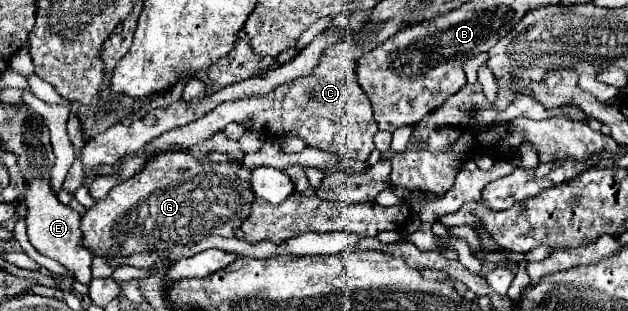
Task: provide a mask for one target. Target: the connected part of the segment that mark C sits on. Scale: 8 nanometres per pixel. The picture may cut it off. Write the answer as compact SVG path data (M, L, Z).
M347 39L335 47L329 47L323 53L321 63L317 65L313 75L301 77L297 81L289 81L289 83L277 87L273 93L267 93L261 97L245 97L245 99L221 103L205 117L201 117L189 125L171 129L169 133L157 137L157 141L151 141L147 145L147 149L141 149L133 155L127 153L121 159L121 173L97 177L89 185L91 197L93 199L105 197L105 193L109 193L109 189L113 185L117 185L117 181L121 181L121 177L131 177L133 173L137 173L137 169L141 169L141 161L145 161L145 157L149 157L149 153L161 153L161 149L173 149L173 147L187 149L187 147L199 145L201 141L205 141L209 135L223 129L231 121L253 119L255 121L253 129L269 131L275 135L297 135L303 141L307 141L307 145L319 147L329 153L341 153L349 159L365 161L369 157L369 153L375 149L373 135L377 133L377 125L373 119L371 103L369 103L367 95L363 93L363 89L359 87L357 75L355 75L355 61L359 59L361 49L365 49L365 45L355 47L353 41Z

